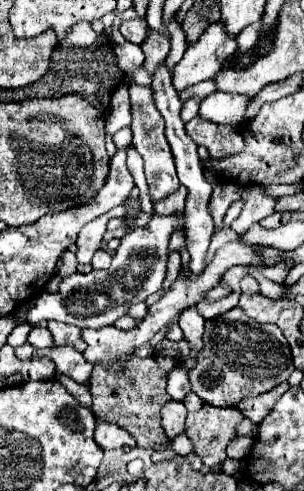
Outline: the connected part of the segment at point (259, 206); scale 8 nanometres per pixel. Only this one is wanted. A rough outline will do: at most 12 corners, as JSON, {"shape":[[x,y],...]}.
{"shape":[[262,186],[244,188],[242,214],[230,226],[244,234],[270,216],[276,198]]}

